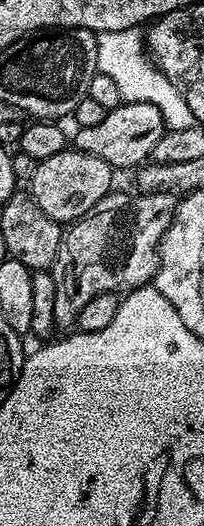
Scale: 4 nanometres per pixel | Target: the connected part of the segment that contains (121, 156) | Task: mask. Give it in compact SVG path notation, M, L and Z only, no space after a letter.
M127 101L106 112L100 123L78 129L75 137L73 134L72 145L82 153L96 155L96 159L104 159L104 163L108 163L115 170L134 171L150 161L150 152L152 147L156 147L156 139L160 139L160 135L166 130L164 115L160 115L160 111L152 107L152 103Z

